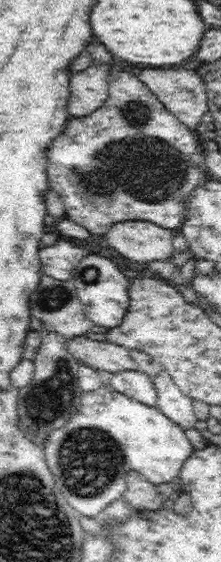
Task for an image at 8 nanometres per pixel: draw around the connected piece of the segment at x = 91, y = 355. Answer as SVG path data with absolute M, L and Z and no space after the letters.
M86 335L74 336L68 340L67 348L79 362L98 371L116 373L121 370L138 370L138 363L130 356L129 349L108 340L91 340Z

